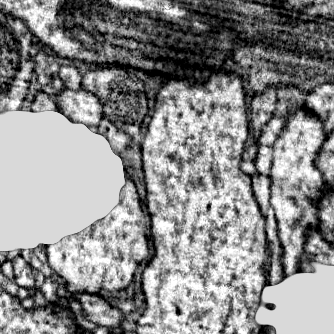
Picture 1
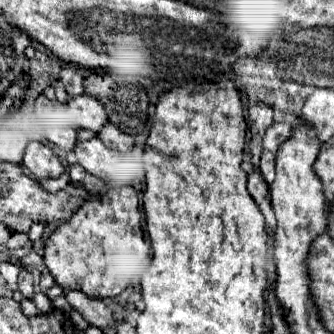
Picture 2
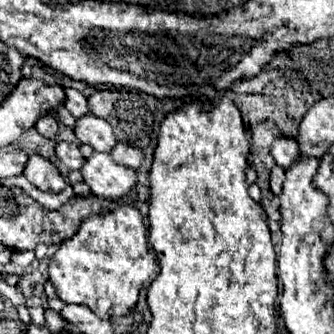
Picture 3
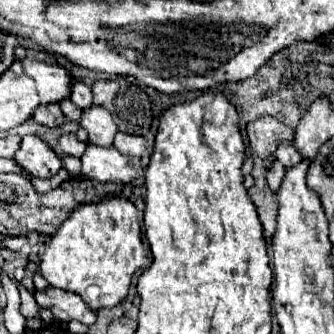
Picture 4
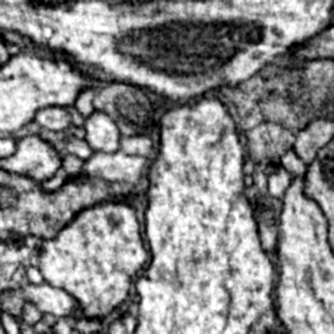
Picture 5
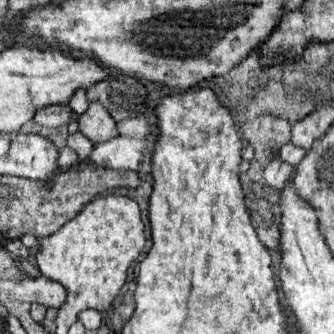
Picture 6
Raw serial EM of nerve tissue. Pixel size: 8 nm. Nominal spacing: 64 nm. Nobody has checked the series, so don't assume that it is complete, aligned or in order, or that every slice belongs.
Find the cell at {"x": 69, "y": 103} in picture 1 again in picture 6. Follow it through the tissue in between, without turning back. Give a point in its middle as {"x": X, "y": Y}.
{"x": 95, "y": 124}

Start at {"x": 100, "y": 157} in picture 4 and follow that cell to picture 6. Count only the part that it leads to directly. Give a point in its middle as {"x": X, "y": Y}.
{"x": 120, "y": 154}

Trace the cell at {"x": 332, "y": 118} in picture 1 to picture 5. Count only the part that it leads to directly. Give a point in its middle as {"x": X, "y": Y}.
{"x": 319, "y": 134}

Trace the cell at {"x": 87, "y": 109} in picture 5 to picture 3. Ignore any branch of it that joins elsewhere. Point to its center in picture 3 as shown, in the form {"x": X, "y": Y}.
{"x": 77, "y": 103}

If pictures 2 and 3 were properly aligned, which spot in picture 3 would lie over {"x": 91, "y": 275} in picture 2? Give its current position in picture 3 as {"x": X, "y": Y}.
{"x": 99, "y": 289}

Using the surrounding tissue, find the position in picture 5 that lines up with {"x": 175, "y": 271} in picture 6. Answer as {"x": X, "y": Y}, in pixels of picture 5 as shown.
{"x": 174, "y": 284}

